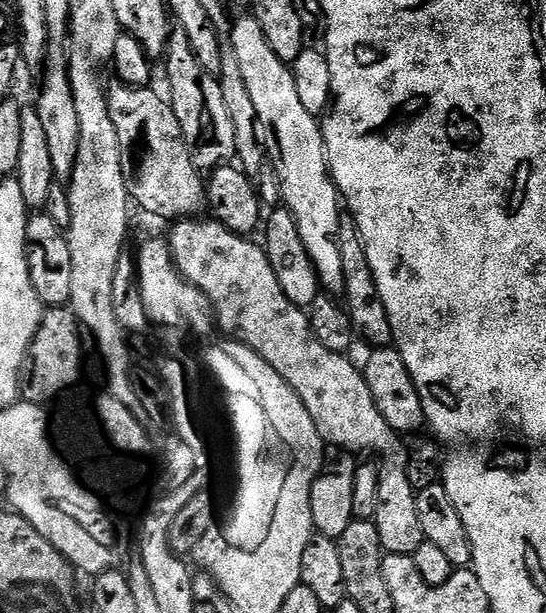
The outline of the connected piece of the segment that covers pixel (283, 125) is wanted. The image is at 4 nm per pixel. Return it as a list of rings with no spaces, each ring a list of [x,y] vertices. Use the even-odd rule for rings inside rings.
[[[237,16],[233,20],[232,42],[235,54],[238,55],[238,68],[242,70],[242,79],[246,83],[246,91],[250,91],[250,100],[254,103],[256,119],[262,130],[262,144],[276,167],[283,208],[289,209],[294,215],[294,223],[298,223],[298,235],[302,235],[306,255],[310,255],[314,263],[321,286],[333,295],[343,294],[344,276],[340,254],[342,198],[328,167],[328,154],[324,152],[320,122],[310,111],[306,111],[306,107],[302,107],[301,101],[298,100],[298,91],[294,88],[291,68],[282,59],[278,59],[278,55],[274,55],[274,47],[270,47],[266,35],[262,35],[262,27],[258,27],[255,17]]]

